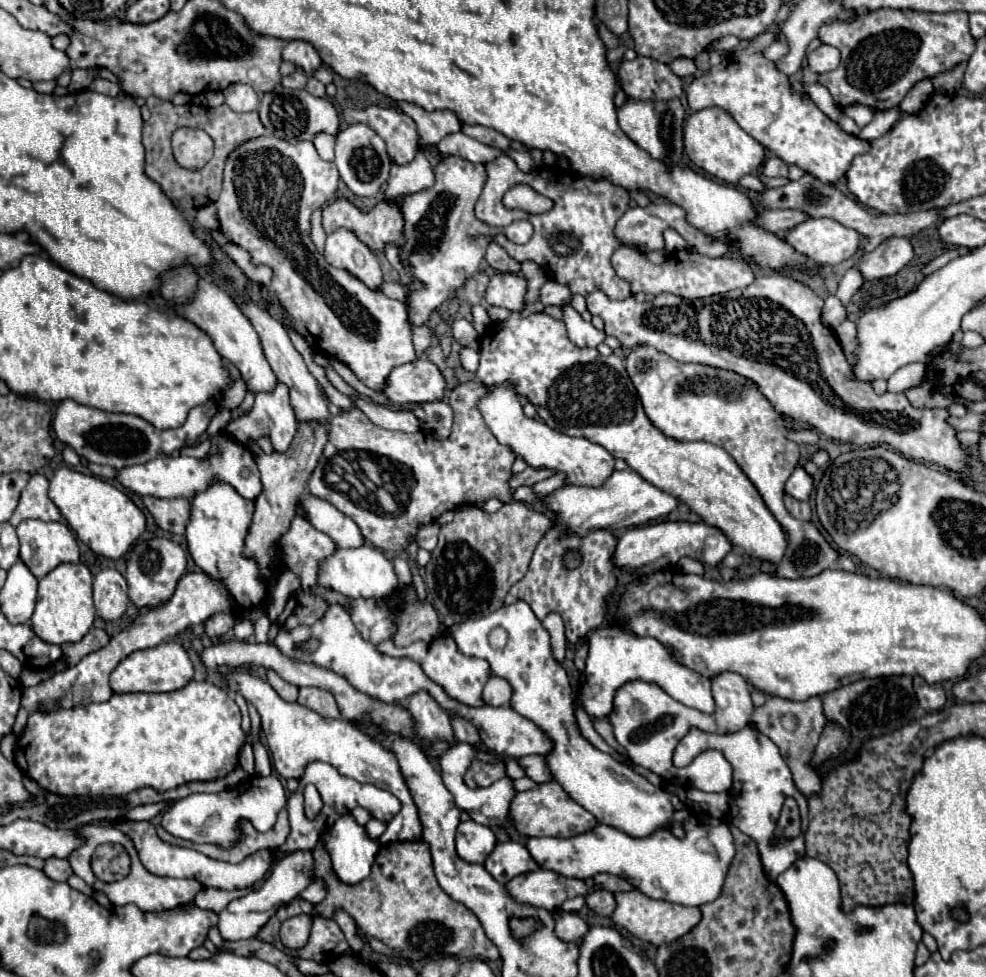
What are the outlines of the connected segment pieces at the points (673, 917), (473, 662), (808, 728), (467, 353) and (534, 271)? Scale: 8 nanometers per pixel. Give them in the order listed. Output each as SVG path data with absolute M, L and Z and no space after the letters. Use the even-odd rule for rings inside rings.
M632 889L628 893L616 893L616 903L618 903L618 907L612 913L612 921L616 925L620 925L622 929L626 929L628 933L632 933L634 937L638 937L642 941L648 941L656 947L680 939L692 927L696 927L702 919L702 913L700 913L698 907L684 907L684 905L668 903L668 901L656 901L656 899L646 897L638 889Z
M450 635L436 637L432 643L416 641L416 643L408 645L408 647L396 647L388 639L388 641L384 641L384 643L378 645L378 651L386 653L390 657L408 657L408 659L420 663L422 671L434 683L438 683L448 693L448 697L452 697L452 699L456 699L456 701L460 701L460 703L464 703L468 707L480 707L480 705L484 705L484 701L482 701L482 689L484 689L486 681L492 677L488 661L486 659L476 659L476 657L466 657L466 655L458 653L456 641Z
M768 697L768 701L754 709L751 717L751 723L762 733L766 733L766 737L770 737L778 749L782 751L782 757L786 759L792 775L794 775L794 783L796 787L806 795L820 795L820 777L810 769L810 757L812 751L818 743L818 737L826 725L826 717L822 711L822 699L820 697L812 697L806 701L792 701L792 699L780 699L780 697Z
M464 347L460 351L460 363L462 363L462 367L466 371L472 371L474 373L478 369L478 351L474 351L470 347Z
M522 261L522 269L524 277L528 279L528 293L526 293L526 301L536 301L538 299L538 293L540 293L540 287L548 281L544 269L532 261Z

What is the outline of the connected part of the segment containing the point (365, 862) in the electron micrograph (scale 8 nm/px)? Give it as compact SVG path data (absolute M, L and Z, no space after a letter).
M342 815L330 829L320 833L320 839L324 841L324 847L330 855L332 869L338 875L338 879L346 885L356 885L364 881L370 875L370 867L376 859L376 853L380 849L380 843L372 839L364 825L360 825L352 815Z

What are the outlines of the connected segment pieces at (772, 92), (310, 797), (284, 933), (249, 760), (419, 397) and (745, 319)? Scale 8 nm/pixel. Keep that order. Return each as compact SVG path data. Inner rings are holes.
M764 31L764 35L752 39L746 49L728 53L720 65L710 67L688 85L688 105L692 111L714 105L726 109L746 133L776 157L788 165L798 165L822 183L836 185L846 175L852 159L870 151L870 143L844 133L808 95L800 95L792 89L788 77L776 69L776 63L764 57L764 49L774 41L778 41L778 37L772 31Z
M306 785L304 789L304 813L308 819L316 819L322 811L322 797L314 785Z
M298 915L298 917L284 921L280 929L282 943L292 949L304 947L310 935L310 925L312 925L312 915Z
M244 743L242 749L240 749L238 759L240 759L240 767L242 767L246 773L254 775L254 755L252 755L252 745Z
M416 359L392 369L382 393L396 403L426 403L440 401L444 389L446 381L440 369L428 359Z
M768 273L756 277L754 283L746 289L734 289L722 295L712 295L706 299L682 299L670 293L660 293L654 297L654 303L644 301L638 303L634 297L612 301L604 295L604 291L596 289L586 295L586 305L592 315L602 317L606 325L606 335L614 335L620 339L622 347L638 347L650 345L658 351L670 355L682 363L704 363L710 367L722 367L744 375L754 381L762 395L792 419L806 423L808 427L818 429L820 433L846 443L870 445L870 443L888 443L902 455L914 461L928 461L940 465L950 471L964 471L968 453L956 439L956 431L946 423L946 409L916 409L908 401L904 393L884 393L876 395L872 385L866 381L856 381L852 369L842 353L842 347L834 333L822 325L820 309L824 301L810 291L806 285L794 281L784 273ZM698 315L710 315L710 333L700 339L698 337Z

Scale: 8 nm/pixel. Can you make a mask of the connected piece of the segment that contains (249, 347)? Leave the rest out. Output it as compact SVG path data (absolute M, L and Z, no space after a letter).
M200 279L194 299L186 305L174 307L174 311L180 313L184 319L192 321L204 333L208 333L216 351L222 355L222 359L226 359L238 367L238 371L242 373L242 379L248 383L248 391L252 391L252 393L272 391L278 385L276 373L272 371L272 367L262 351L262 343L260 343L256 329L252 327L248 317L242 313L242 309L232 301L232 297L226 289L220 289L216 283L212 283L208 279Z

